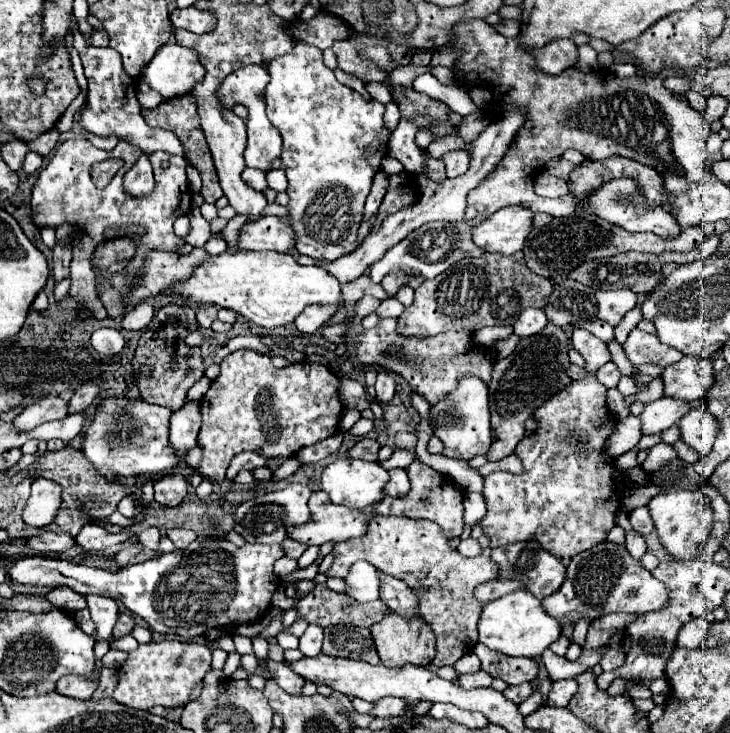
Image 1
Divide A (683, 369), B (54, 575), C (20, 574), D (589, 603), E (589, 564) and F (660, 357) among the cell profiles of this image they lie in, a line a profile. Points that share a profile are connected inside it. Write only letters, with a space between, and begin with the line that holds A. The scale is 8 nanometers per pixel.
A
B C
D E
F

